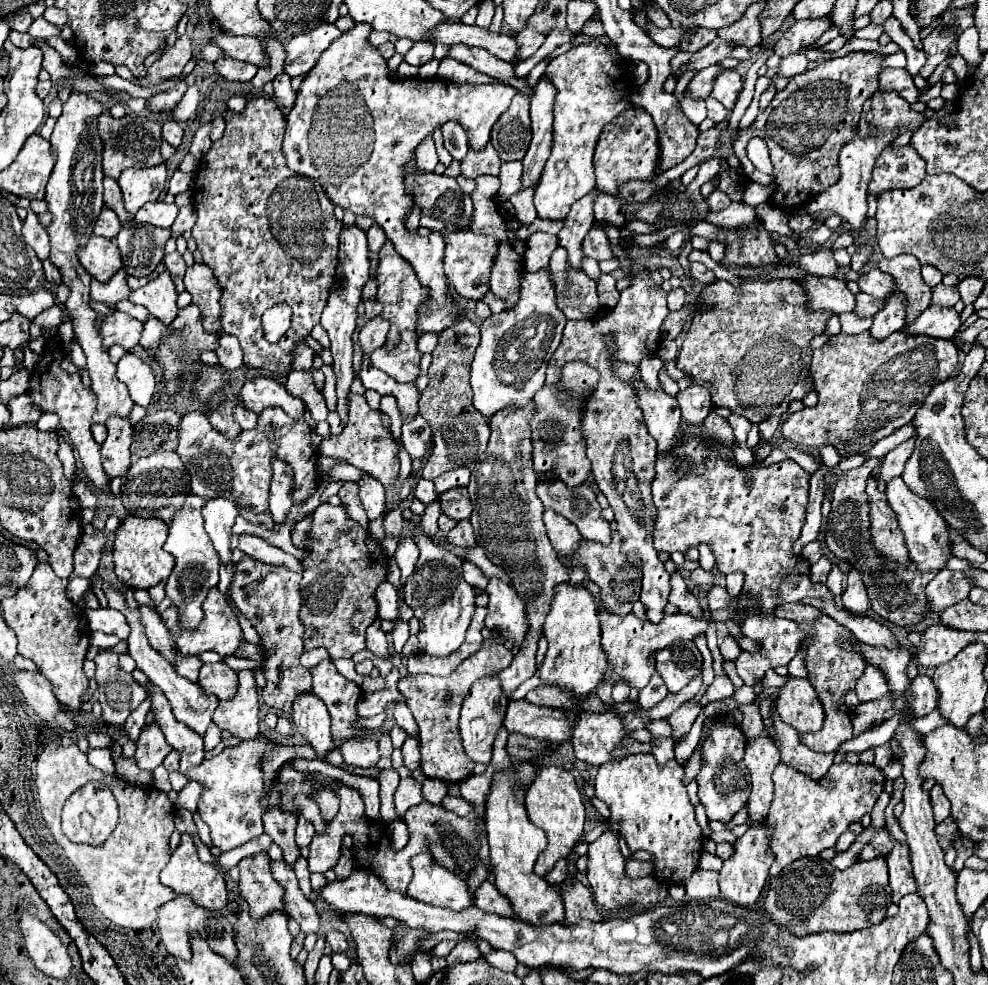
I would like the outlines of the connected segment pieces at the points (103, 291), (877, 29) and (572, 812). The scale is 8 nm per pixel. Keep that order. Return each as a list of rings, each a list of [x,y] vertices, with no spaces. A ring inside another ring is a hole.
[[[125,270],[115,272],[115,276],[111,276],[111,280],[107,282],[99,282],[99,280],[91,280],[91,300],[99,300],[109,308],[115,308],[117,302],[127,300],[131,296],[131,288],[127,284],[127,274]]]
[[[869,24],[869,26],[865,26],[865,28],[861,28],[861,30],[855,30],[855,38],[867,38],[867,40],[877,40],[879,36],[881,36],[881,32],[883,32],[883,28],[881,26],[877,26],[877,24]]]
[[[543,766],[529,786],[529,792],[525,796],[525,808],[529,814],[529,820],[541,828],[547,834],[547,848],[543,854],[539,854],[535,862],[535,874],[545,876],[553,870],[555,862],[561,858],[567,858],[571,850],[577,846],[577,842],[583,836],[583,824],[585,824],[585,806],[581,802],[581,794],[577,790],[575,778],[571,772],[557,768],[557,766]]]

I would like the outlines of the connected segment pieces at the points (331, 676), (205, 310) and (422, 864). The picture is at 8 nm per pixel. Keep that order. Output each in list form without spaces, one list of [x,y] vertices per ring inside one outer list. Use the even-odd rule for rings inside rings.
[[[333,660],[319,662],[313,670],[313,692],[325,700],[327,710],[331,714],[331,736],[335,742],[351,740],[351,738],[367,738],[369,728],[357,728],[357,700],[361,696],[361,688],[343,678]]]
[[[195,264],[195,266],[187,268],[185,288],[193,296],[193,304],[199,306],[199,310],[201,310],[203,328],[207,332],[213,332],[219,336],[221,334],[219,298],[221,298],[223,290],[219,288],[213,270],[207,264]]]
[[[415,856],[411,866],[415,868],[411,886],[407,890],[411,898],[455,912],[475,906],[475,898],[469,894],[467,880],[459,874],[431,864],[429,856]]]

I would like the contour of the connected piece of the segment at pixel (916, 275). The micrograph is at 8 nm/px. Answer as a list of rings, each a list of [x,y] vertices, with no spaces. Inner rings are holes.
[[[901,254],[897,258],[883,258],[879,268],[891,274],[897,282],[895,290],[909,298],[907,316],[915,316],[915,312],[923,312],[931,304],[931,286],[921,278],[921,264],[915,256]]]

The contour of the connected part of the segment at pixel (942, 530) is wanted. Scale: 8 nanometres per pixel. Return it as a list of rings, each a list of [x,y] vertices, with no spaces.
[[[893,478],[887,484],[887,500],[891,504],[891,508],[897,512],[899,516],[899,528],[905,536],[905,546],[909,550],[909,556],[913,560],[913,564],[917,566],[919,572],[929,572],[929,570],[943,570],[945,564],[949,562],[949,558],[953,556],[953,542],[949,540],[949,526],[947,522],[935,512],[935,506],[921,496],[915,496],[907,484],[901,478]]]

